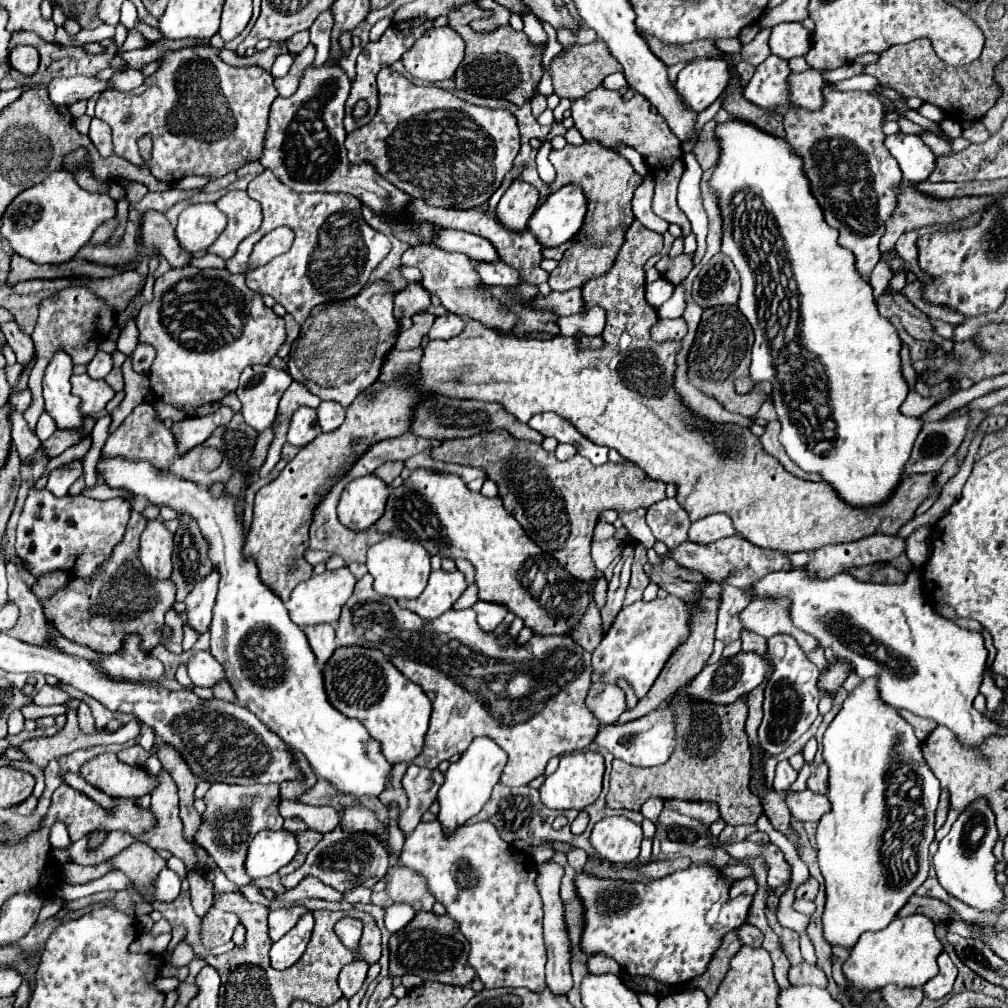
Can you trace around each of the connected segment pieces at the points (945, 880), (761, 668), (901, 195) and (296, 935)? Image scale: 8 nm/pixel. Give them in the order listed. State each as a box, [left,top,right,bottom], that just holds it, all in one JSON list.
[[931,799,1003,913],[683,653,771,705],[879,185,993,257],[271,913,315,969]]

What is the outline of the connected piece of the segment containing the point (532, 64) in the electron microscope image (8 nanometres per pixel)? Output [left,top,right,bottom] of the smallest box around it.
[449,3,543,105]

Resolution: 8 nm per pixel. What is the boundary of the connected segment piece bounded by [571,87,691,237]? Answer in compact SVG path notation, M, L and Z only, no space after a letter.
M603 87L593 89L589 95L571 103L573 125L583 135L585 141L597 141L601 147L617 151L619 145L633 147L643 159L653 175L655 181L655 195L653 195L653 213L665 219L667 223L675 223L681 227L681 237L691 233L691 225L685 213L677 207L677 185L683 175L683 149L679 139L669 131L665 119L651 111L651 104L645 97L635 93L632 99L625 101L619 91L607 91Z

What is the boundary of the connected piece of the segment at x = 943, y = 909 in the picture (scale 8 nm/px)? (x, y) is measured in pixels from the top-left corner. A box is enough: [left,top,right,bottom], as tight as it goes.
[897,895,955,923]

